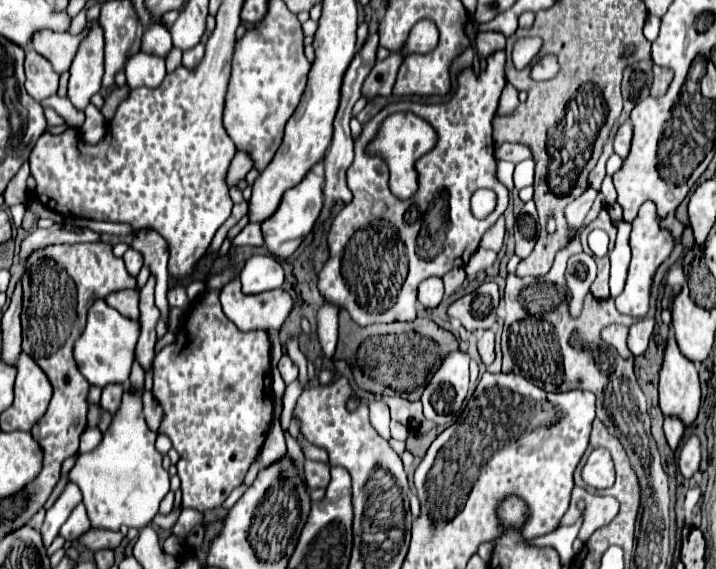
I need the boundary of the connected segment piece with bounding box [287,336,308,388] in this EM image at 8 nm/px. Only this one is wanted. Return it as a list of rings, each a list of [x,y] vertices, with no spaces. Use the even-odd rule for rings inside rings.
[[[290,336],[288,343],[287,343],[287,352],[290,358],[299,369],[299,375],[298,380],[300,381],[302,388],[306,386],[308,382],[308,371],[307,371],[307,364],[308,360],[304,356],[304,354],[301,352],[299,348],[299,340],[295,336]]]

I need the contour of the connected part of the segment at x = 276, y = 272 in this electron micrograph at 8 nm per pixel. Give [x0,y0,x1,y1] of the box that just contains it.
[240,255,284,295]

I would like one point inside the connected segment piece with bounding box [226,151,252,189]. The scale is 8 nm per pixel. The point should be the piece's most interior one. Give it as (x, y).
(241, 165)

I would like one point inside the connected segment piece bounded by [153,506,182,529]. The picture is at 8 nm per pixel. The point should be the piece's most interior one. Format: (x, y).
(166, 521)

